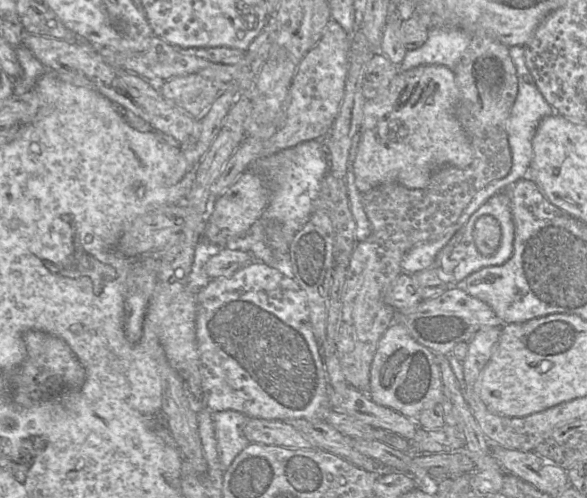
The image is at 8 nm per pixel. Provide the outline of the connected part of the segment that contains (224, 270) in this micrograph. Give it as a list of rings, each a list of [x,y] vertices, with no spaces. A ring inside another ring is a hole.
[[[220,249],[207,259],[202,272],[210,279],[228,277],[254,261],[254,256],[249,252]]]

